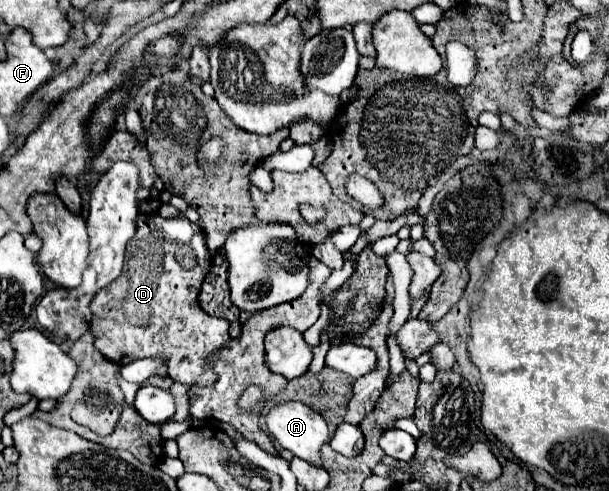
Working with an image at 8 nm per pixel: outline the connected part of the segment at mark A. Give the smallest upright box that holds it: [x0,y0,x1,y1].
[267,401,331,467]

